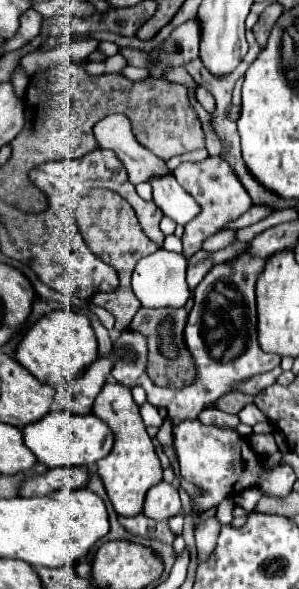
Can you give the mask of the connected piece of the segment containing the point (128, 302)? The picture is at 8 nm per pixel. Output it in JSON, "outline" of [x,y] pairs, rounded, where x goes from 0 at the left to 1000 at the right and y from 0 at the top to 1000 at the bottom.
{"outline":[[[378,452],[398,465],[398,486],[378,496],[344,496],[311,503],[311,516],[365,526],[385,537],[385,560],[418,560],[438,540],[472,523],[465,506],[438,492],[438,465],[445,452]]]}

